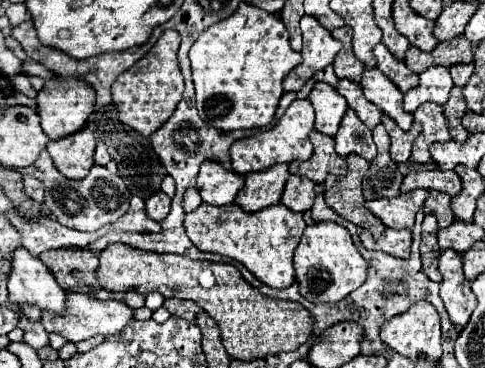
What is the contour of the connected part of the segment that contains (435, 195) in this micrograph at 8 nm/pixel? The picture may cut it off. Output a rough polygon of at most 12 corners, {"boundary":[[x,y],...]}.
{"boundary":[[430,190],[424,214],[434,214],[438,226],[454,222],[450,196]]}

